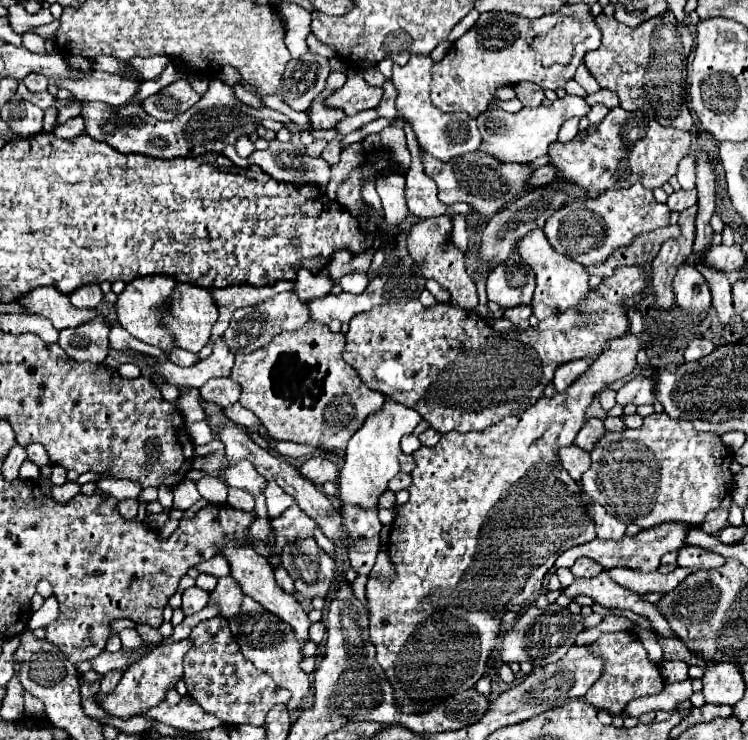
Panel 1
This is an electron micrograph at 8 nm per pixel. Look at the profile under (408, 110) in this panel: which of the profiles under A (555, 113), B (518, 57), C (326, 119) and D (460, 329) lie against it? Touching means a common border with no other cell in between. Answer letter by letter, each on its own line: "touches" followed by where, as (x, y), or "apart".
A: touches (480, 133)
B: touches (459, 110)
C: apart
D: apart

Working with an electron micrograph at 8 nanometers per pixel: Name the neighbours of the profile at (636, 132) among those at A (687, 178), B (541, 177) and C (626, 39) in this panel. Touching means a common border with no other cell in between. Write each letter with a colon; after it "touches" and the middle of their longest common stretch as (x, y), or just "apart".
A: touches (679, 163)
B: touches (555, 167)
C: touches (655, 118)

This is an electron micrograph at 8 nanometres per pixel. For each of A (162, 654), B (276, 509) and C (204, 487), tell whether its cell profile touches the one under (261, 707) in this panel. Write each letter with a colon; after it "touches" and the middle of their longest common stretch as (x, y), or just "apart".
A: touches (184, 657)
B: apart
C: apart

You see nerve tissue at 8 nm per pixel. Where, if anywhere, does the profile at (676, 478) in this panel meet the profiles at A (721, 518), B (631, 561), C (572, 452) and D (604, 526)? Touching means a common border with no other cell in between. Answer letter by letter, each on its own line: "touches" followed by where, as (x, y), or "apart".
A: touches (714, 508)
B: touches (666, 522)
C: touches (588, 468)
D: touches (609, 513)

